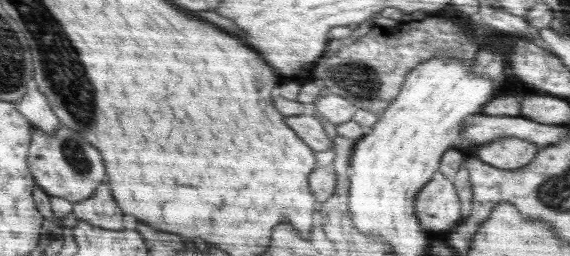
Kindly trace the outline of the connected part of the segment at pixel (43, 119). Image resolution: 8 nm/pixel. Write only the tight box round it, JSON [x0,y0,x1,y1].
[17,89,61,135]

